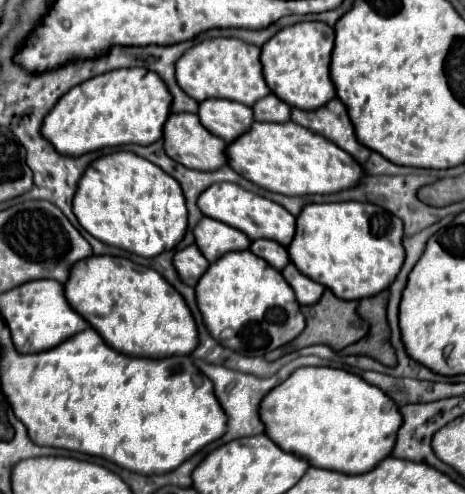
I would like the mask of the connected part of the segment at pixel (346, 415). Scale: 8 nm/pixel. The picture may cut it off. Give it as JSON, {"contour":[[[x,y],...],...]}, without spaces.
{"contour":[[[306,366],[296,370],[286,382],[276,386],[260,404],[260,418],[266,426],[266,434],[272,442],[276,442],[282,450],[292,452],[300,458],[306,458],[310,466],[336,470],[342,474],[364,474],[374,470],[382,460],[392,454],[396,446],[396,432],[404,422],[400,416],[400,408],[392,404],[390,396],[384,396],[376,386],[368,384],[356,374],[338,368],[326,366]]]}

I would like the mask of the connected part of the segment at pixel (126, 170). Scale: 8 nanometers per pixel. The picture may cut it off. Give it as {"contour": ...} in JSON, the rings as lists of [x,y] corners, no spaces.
{"contour":[[[114,152],[88,166],[74,196],[74,212],[82,228],[100,242],[144,258],[176,248],[188,228],[188,210],[180,184],[162,168],[132,152]]]}

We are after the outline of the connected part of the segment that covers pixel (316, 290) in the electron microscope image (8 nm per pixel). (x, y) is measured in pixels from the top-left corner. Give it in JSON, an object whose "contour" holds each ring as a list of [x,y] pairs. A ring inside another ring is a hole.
{"contour":[[[288,264],[284,270],[282,270],[282,276],[288,280],[288,284],[294,288],[296,292],[296,300],[302,304],[302,306],[308,306],[308,304],[314,304],[316,300],[320,300],[320,296],[324,294],[324,286],[322,284],[316,284],[314,280],[310,280],[308,276],[304,276],[302,272],[298,272],[298,268],[294,264]]]}

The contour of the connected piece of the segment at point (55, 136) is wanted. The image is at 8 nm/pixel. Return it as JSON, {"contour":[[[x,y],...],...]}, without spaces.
{"contour":[[[124,68],[94,76],[66,92],[44,118],[42,134],[62,156],[84,156],[124,144],[148,146],[162,138],[172,96],[156,72]]]}

